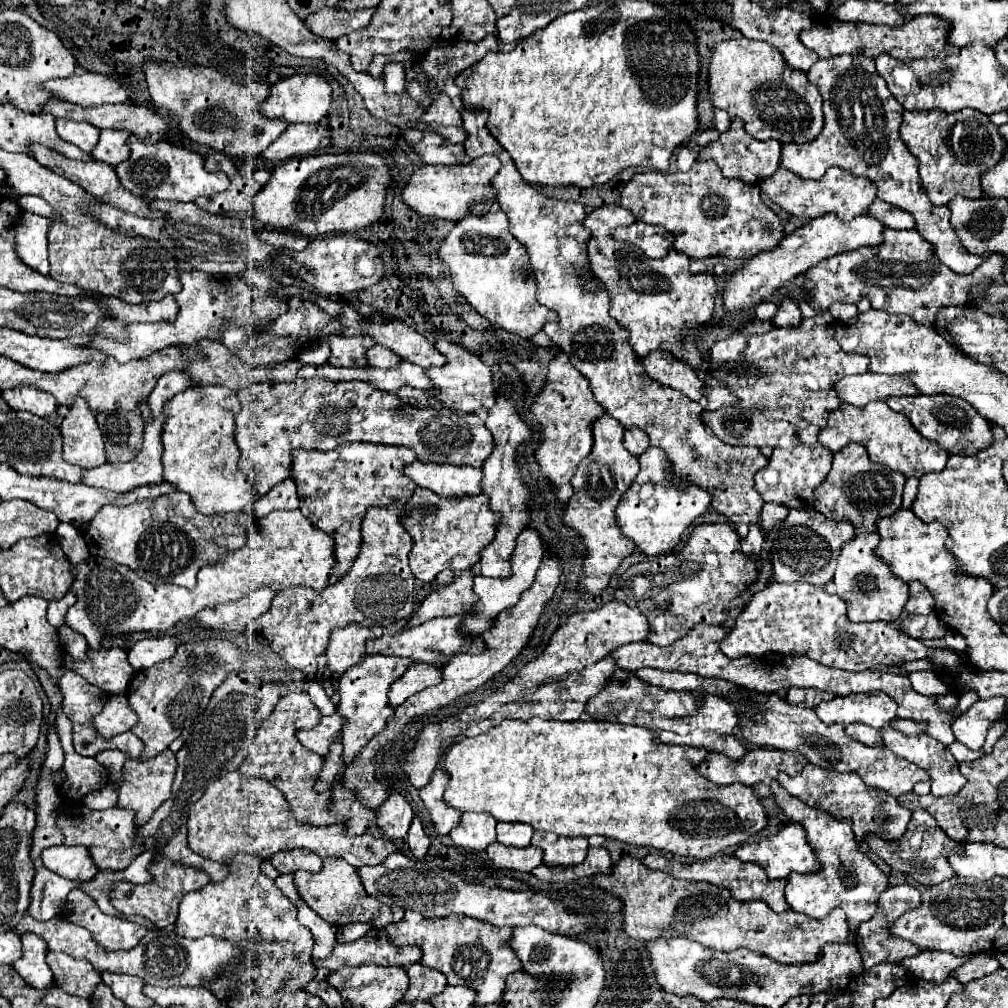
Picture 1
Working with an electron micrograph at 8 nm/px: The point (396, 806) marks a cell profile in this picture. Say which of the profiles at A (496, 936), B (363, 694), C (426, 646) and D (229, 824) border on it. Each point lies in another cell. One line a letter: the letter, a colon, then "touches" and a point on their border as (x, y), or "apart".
A: apart
B: apart
C: apart
D: touches (384, 838)

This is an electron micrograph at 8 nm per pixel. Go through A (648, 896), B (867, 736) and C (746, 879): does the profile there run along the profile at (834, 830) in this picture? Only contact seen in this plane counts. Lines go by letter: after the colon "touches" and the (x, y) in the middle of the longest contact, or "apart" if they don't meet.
A: touches (827, 914)
B: apart
C: touches (784, 895)

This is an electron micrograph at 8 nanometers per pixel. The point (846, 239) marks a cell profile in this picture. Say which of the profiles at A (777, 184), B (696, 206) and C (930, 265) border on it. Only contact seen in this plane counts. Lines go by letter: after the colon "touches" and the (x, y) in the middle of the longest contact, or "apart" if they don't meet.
A: touches (836, 216)
B: touches (767, 249)
C: touches (849, 250)

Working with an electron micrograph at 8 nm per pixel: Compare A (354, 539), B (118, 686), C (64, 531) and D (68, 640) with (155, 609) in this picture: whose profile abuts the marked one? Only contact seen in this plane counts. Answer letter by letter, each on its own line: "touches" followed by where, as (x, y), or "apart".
A: touches (324, 533)
B: touches (95, 649)
C: touches (81, 561)
D: touches (78, 633)

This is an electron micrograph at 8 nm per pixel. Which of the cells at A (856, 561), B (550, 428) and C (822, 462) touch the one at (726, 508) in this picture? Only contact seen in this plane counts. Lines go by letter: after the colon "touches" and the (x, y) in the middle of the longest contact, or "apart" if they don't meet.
A: apart
B: touches (584, 377)
C: touches (754, 482)

